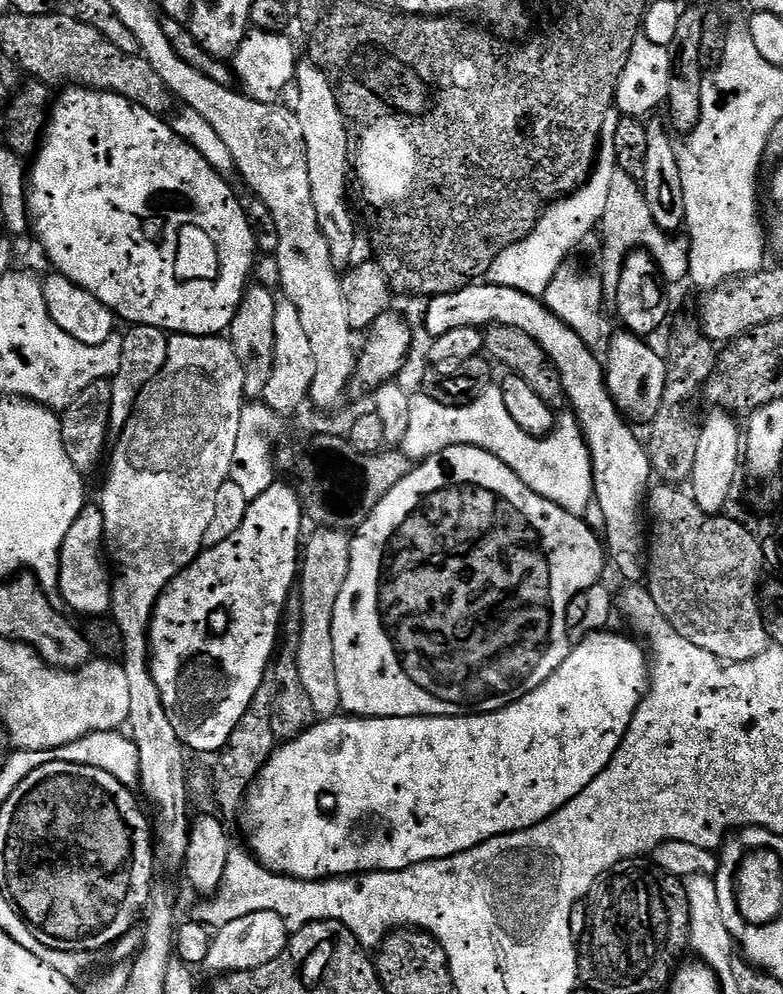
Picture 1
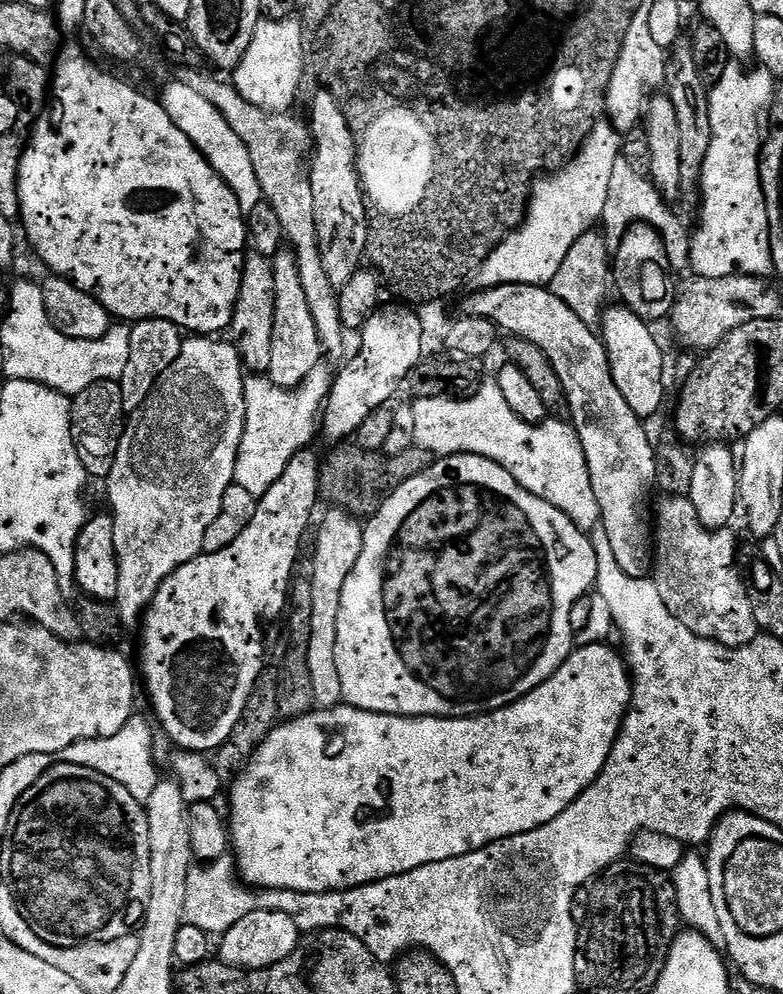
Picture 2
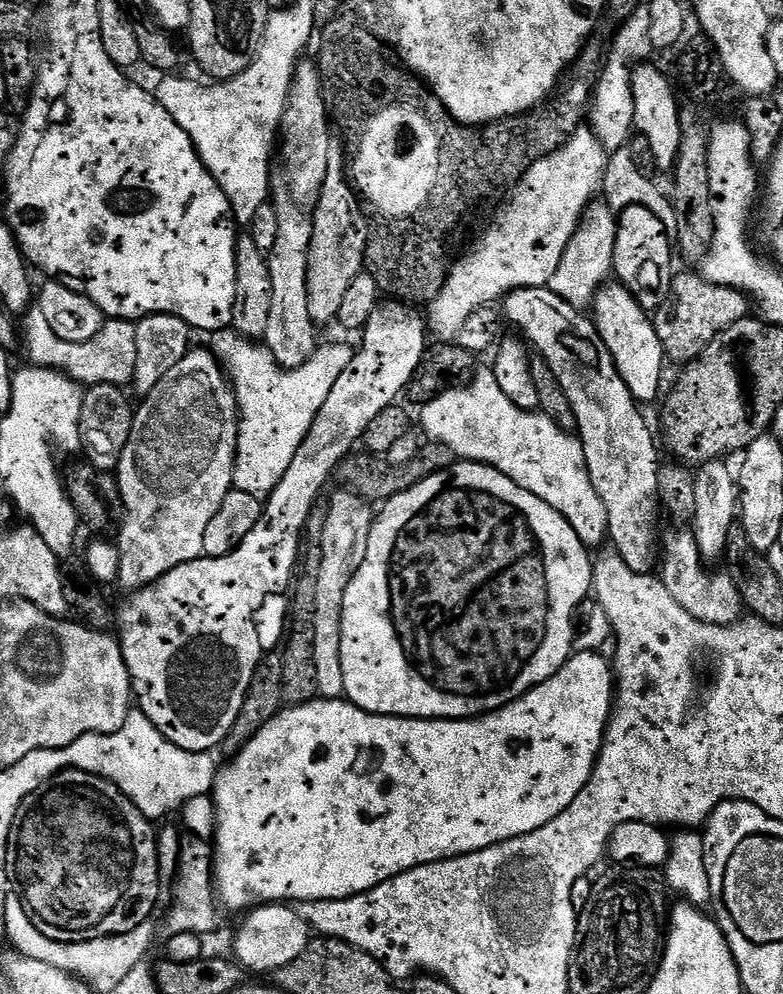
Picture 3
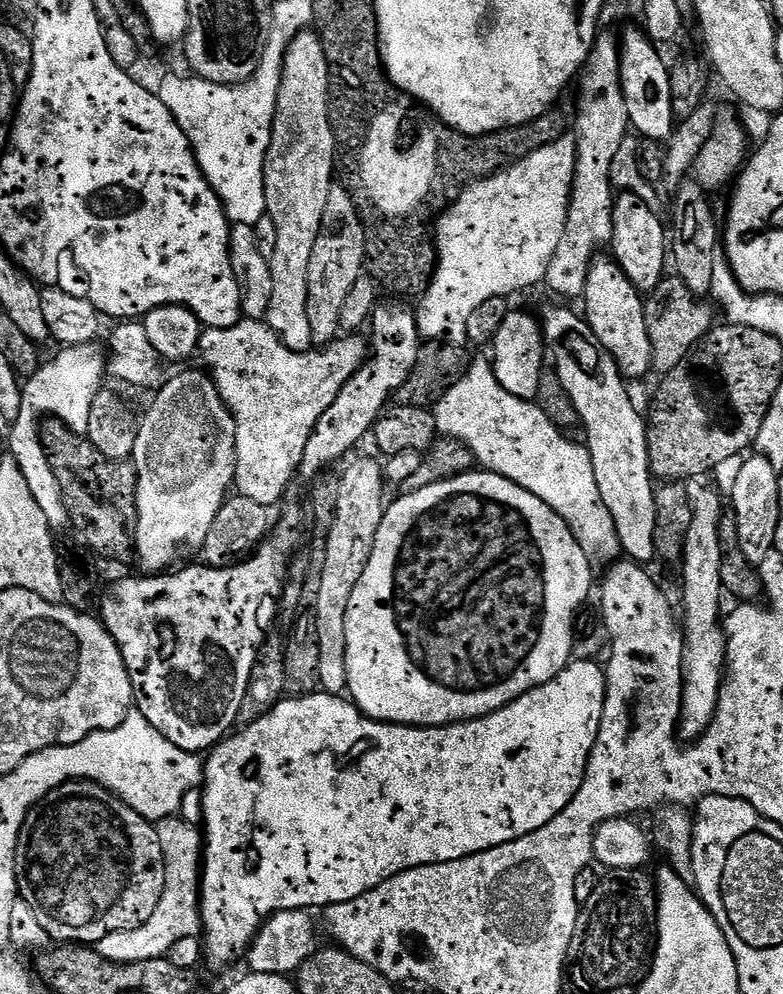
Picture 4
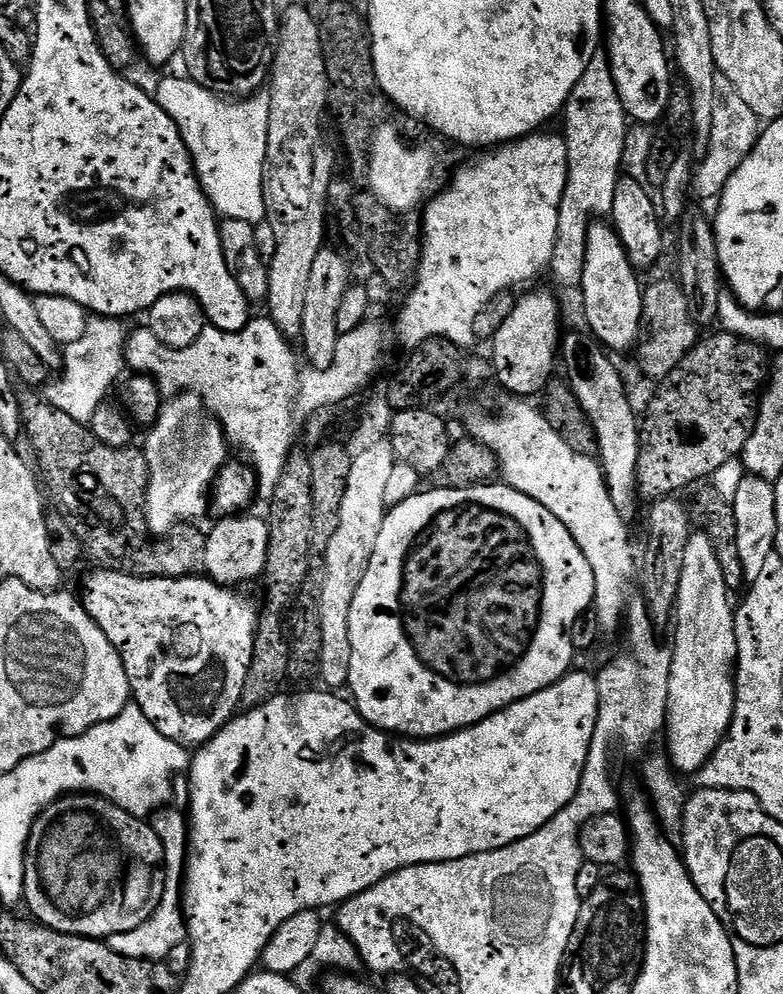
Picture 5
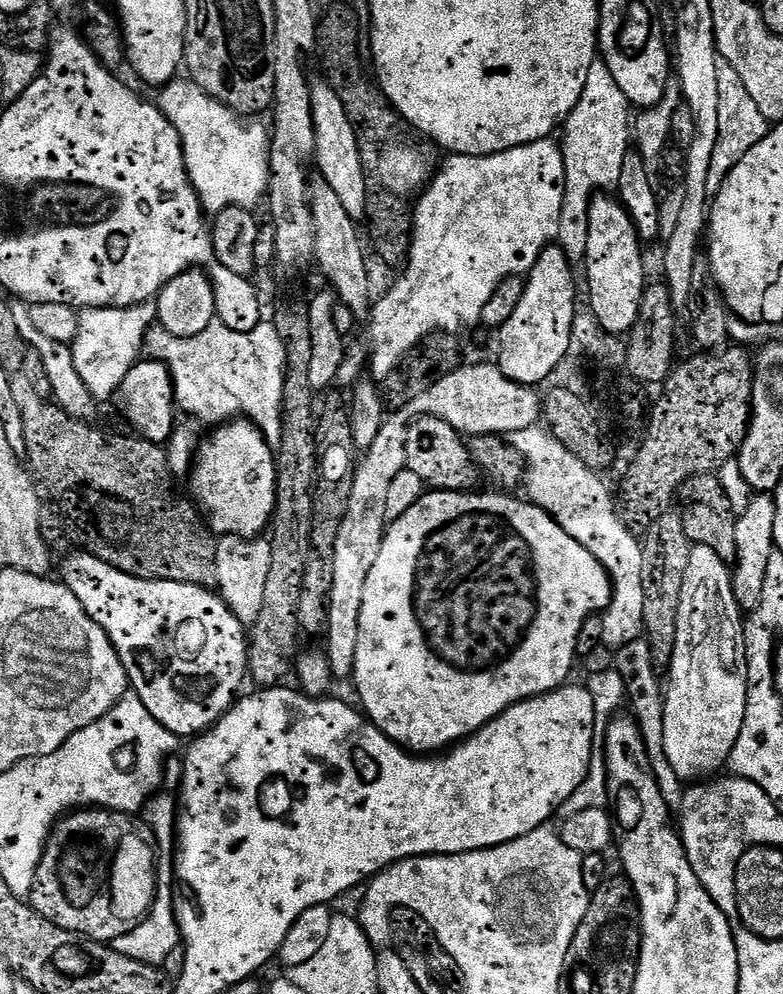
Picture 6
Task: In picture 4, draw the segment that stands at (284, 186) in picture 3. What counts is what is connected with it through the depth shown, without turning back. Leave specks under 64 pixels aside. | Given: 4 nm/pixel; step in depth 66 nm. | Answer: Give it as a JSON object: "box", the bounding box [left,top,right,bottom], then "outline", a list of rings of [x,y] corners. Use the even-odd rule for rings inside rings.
{"box":[264,30,338,352],"outline":[[[312,30],[299,32],[290,42],[282,62],[282,86],[278,86],[278,102],[264,163],[264,189],[268,207],[266,215],[274,220],[278,232],[278,246],[275,247],[274,258],[270,261],[270,274],[274,274],[274,295],[270,298],[266,323],[291,352],[306,352],[313,347],[310,314],[306,314],[310,254],[314,251],[314,242],[318,242],[322,213],[326,211],[326,198],[330,198],[330,190],[334,187],[332,175],[335,177],[338,172],[336,139],[330,126],[332,84],[323,39]]]}

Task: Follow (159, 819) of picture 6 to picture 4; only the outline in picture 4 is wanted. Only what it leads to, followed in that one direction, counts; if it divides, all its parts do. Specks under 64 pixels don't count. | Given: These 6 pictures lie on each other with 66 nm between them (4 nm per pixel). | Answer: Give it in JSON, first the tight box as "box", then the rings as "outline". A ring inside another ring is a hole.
{"box":[98,815,202,964],"outline":[[[179,815],[168,816],[155,821],[156,833],[162,842],[164,865],[166,866],[166,886],[150,922],[134,930],[122,930],[106,934],[98,945],[102,958],[115,964],[146,962],[150,958],[167,956],[170,946],[182,938],[200,936],[200,882],[202,879],[202,832],[195,824],[181,819]]]}

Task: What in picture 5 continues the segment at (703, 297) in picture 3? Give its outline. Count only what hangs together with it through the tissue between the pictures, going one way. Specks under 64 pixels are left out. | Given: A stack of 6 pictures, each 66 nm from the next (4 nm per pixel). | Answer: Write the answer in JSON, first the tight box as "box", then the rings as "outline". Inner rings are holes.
{"box":[638,279,698,382],"outline":[[[679,279],[656,280],[644,288],[642,302],[642,335],[638,341],[640,368],[655,382],[662,382],[688,357],[690,349],[698,343],[698,327],[692,320],[690,306]]]}

